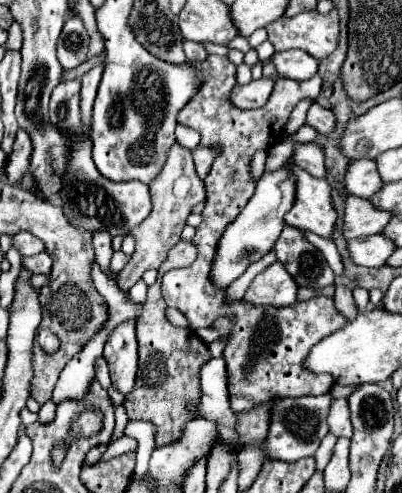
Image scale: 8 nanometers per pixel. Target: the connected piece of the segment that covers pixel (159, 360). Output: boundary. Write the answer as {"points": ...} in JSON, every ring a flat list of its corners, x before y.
{"points":[[179,241,169,251,165,263,159,267,157,281,149,287,147,301,143,305,141,317,137,319,139,371,137,371,135,389,131,391,131,395,125,397,125,409,129,419,149,421,157,427,155,447,161,447,163,443,175,443,185,423,193,419,193,413,189,411,189,407,199,403,199,395,201,395,199,371,201,371,201,365,207,359,211,359,207,345,191,329,179,329,165,319,165,301,161,297,161,277,175,267,191,265,195,257,197,257,197,251,195,251,195,243,191,241]]}

